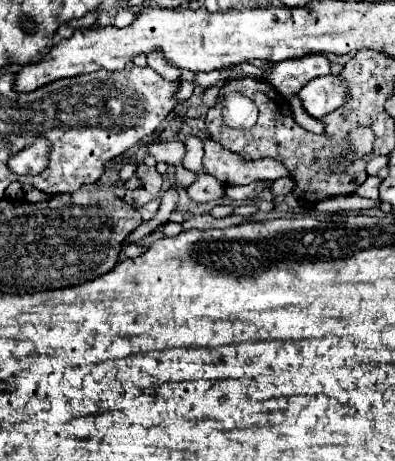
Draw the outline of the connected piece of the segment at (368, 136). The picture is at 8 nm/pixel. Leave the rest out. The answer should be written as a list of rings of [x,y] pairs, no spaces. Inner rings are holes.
[[[358,127],[358,131],[354,131],[352,135],[348,135],[346,141],[352,145],[354,153],[360,157],[360,155],[370,153],[372,143],[374,143],[374,135],[372,135],[372,131],[368,131],[366,127]]]

